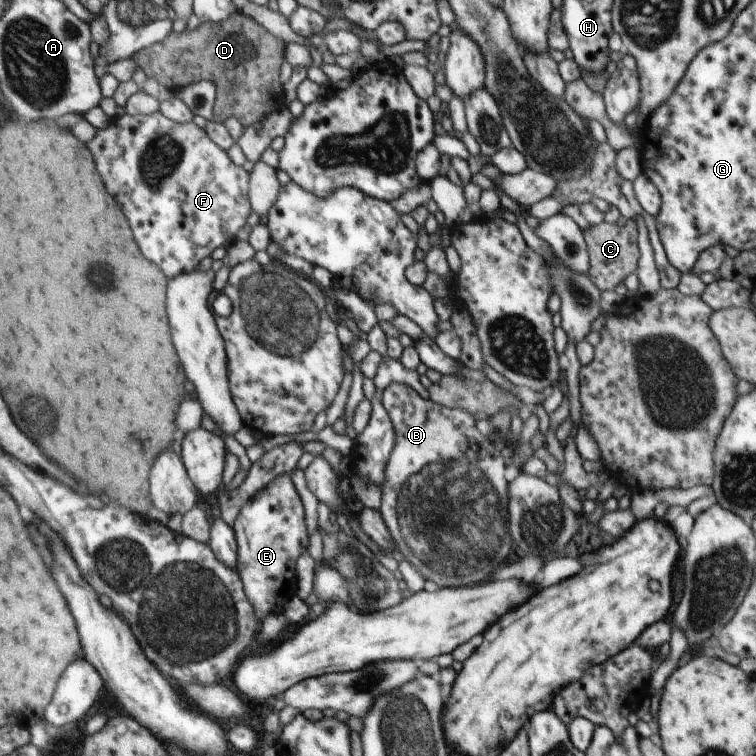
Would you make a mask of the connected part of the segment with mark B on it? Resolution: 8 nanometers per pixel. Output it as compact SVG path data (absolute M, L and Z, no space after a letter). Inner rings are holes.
M408 382L390 384L382 398L395 428L395 445L384 469L379 511L398 554L413 564L422 578L438 586L476 586L506 560L508 552L514 553L509 562L516 562L516 546L512 548L512 538L506 530L509 482L504 472L508 466L493 442L478 430L474 415L425 399Z

